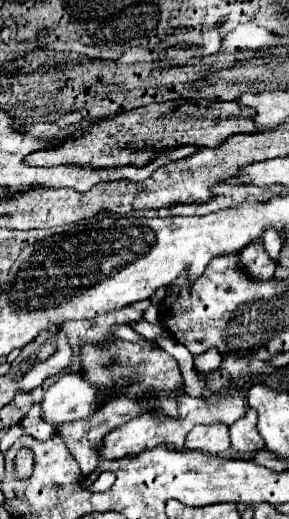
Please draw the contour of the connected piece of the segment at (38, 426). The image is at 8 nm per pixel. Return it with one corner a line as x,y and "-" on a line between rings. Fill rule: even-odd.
38,403
32,405
32,409
20,421
20,425
24,427
24,435
30,435
30,437
34,437
38,441
48,441
50,437
54,437
54,427
40,419
40,405

